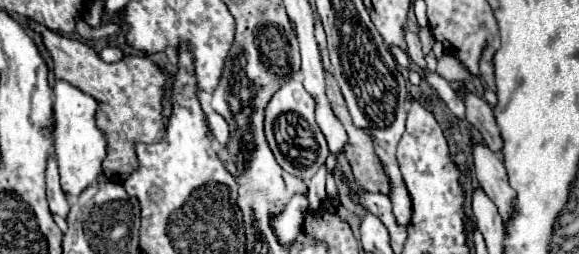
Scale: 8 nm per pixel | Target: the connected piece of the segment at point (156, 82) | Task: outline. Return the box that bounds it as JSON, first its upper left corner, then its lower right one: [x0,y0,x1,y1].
[27,19,167,183]

